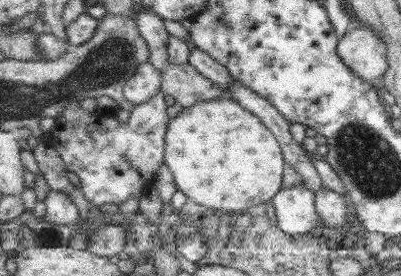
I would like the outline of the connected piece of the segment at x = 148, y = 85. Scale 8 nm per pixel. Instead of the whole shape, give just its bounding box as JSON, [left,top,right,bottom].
[125,61,163,106]

